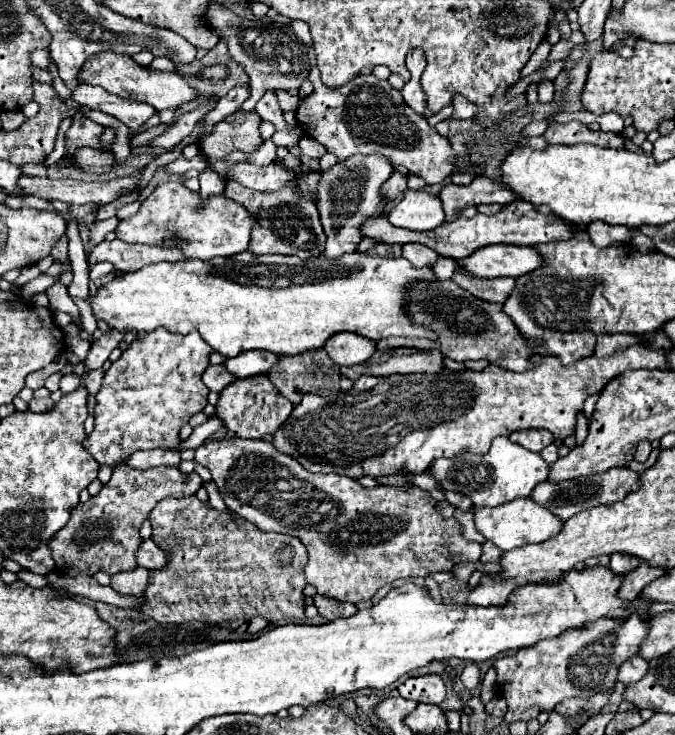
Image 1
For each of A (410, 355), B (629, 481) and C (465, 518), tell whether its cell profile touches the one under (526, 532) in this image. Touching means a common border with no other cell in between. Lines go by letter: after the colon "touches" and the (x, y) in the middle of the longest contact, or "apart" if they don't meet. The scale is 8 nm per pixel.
A: apart
B: touches (547, 508)
C: touches (476, 526)

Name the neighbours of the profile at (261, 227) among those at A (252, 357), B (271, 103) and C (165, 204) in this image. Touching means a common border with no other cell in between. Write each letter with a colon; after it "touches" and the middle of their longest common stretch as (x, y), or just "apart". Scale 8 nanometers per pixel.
A: apart
B: apart
C: touches (244, 209)

